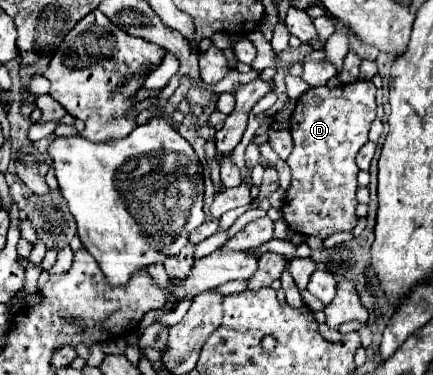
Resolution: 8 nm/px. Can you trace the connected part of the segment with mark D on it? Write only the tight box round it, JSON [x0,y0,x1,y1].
[282,81,376,237]

